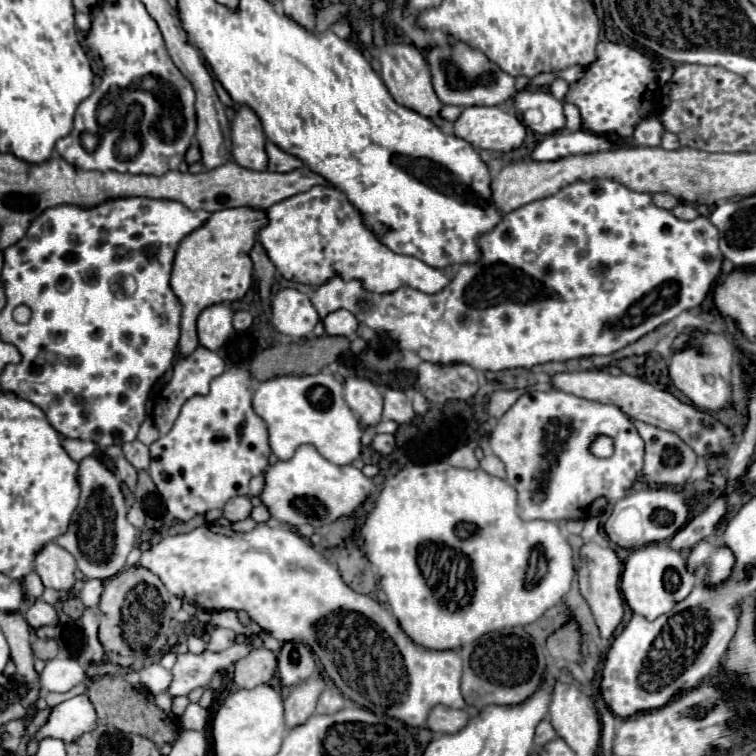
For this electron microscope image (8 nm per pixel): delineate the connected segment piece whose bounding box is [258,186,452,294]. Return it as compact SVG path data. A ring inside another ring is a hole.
M314 186L306 192L294 194L268 208L268 226L258 234L260 244L264 246L268 258L274 262L276 270L292 282L310 284L312 288L322 286L324 282L340 276L342 280L360 280L368 292L394 292L400 286L410 286L426 294L440 292L452 280L452 268L432 268L414 256L402 256L386 248L376 240L376 236L362 224L360 212L348 202L346 194L334 186Z

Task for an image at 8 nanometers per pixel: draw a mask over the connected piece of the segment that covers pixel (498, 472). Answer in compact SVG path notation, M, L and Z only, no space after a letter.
M488 454L480 460L480 468L492 476L498 476L498 478L504 478L504 464L494 456L494 454Z

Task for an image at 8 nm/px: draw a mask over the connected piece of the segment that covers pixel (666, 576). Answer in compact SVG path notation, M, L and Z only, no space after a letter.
M654 542L634 550L624 564L624 572L620 580L620 590L632 612L644 616L646 620L656 620L658 616L670 612L674 604L684 600L698 580L696 574L690 574L686 570L684 562L686 562L684 554L672 550L668 542Z

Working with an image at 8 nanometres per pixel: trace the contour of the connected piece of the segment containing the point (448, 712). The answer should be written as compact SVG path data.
M436 706L430 716L426 726L432 732L440 732L440 734L454 734L458 730L462 730L470 720L470 714L466 710L454 710L454 708L446 708L446 706Z

